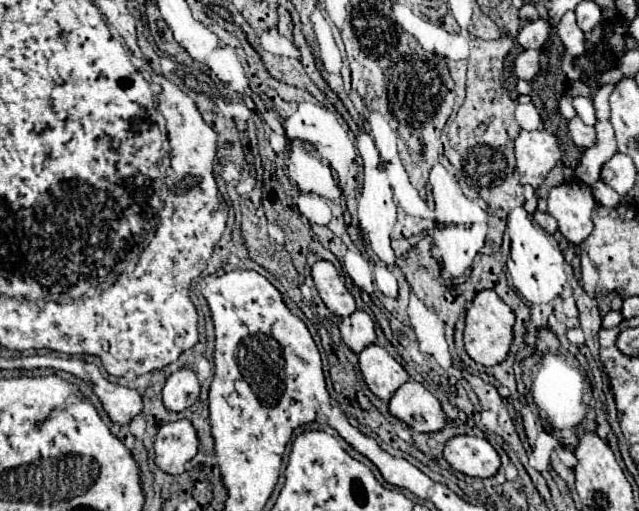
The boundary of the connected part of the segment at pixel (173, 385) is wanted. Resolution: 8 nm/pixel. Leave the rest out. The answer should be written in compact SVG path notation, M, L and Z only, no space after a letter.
M178 369L172 373L162 389L162 401L168 411L180 413L190 407L200 395L200 381L192 369Z

